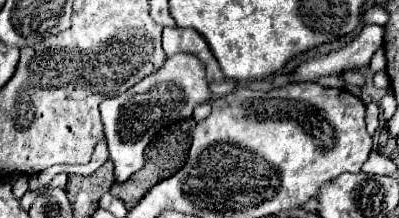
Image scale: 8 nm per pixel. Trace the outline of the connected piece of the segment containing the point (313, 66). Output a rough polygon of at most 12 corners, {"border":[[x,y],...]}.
{"border":[[381,26],[301,62],[293,82],[315,82],[369,64],[383,46]]}

